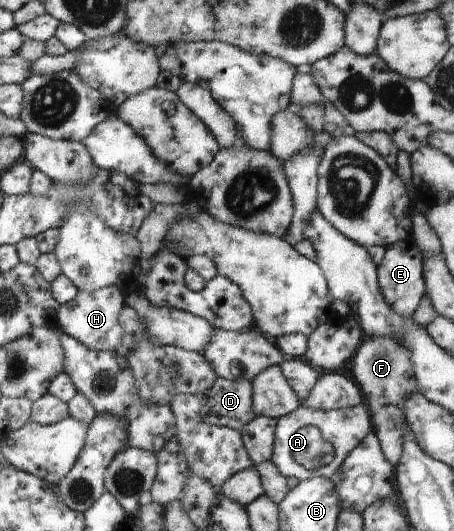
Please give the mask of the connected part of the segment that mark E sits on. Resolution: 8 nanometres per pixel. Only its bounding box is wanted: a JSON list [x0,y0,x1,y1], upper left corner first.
[378,240,426,317]

